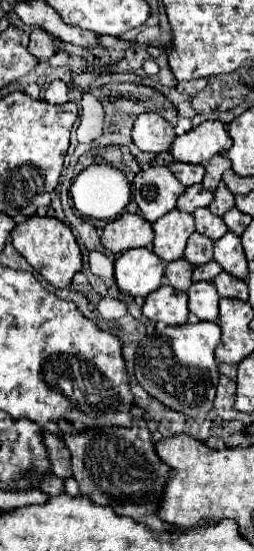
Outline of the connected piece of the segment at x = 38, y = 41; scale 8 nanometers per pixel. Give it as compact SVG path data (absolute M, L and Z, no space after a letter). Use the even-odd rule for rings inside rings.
M34 29L30 33L30 45L28 51L38 59L38 61L48 61L54 53L56 53L56 39L42 31L42 29Z

